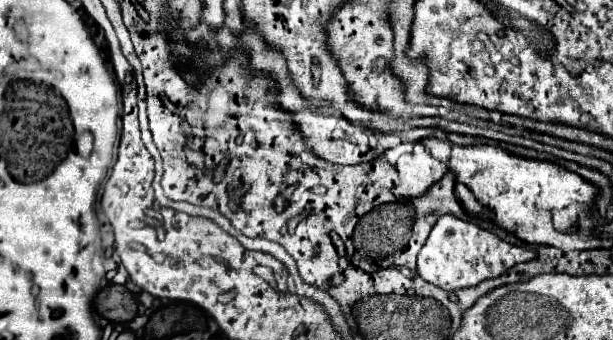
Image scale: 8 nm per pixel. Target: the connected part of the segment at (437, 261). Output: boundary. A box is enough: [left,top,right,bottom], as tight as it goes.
[417,215,537,291]

